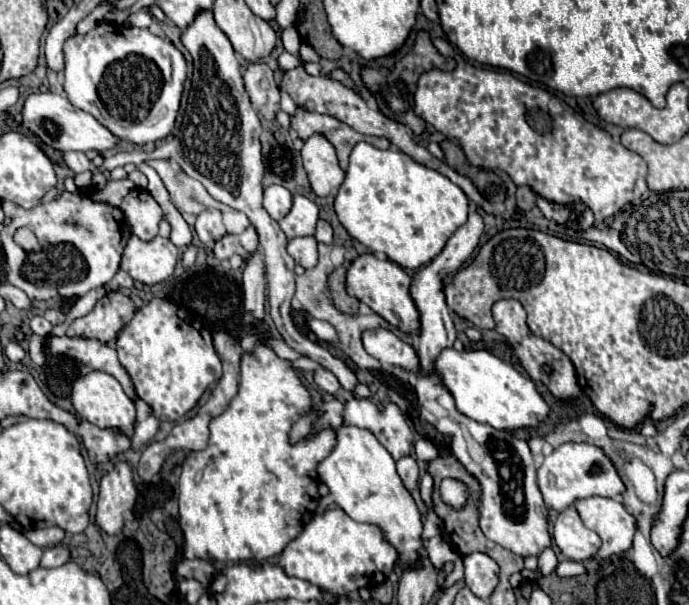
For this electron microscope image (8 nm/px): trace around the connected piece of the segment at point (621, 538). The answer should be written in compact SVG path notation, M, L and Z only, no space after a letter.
M585 497L583 501L575 501L573 507L583 525L593 529L603 541L597 557L621 555L631 547L635 519L623 503L607 497Z

